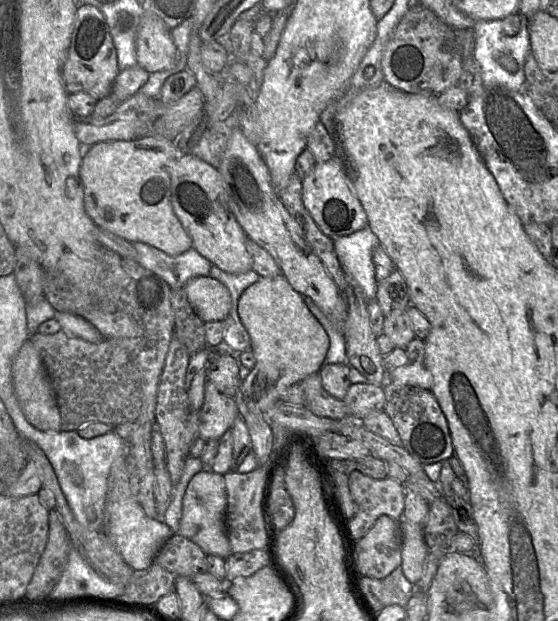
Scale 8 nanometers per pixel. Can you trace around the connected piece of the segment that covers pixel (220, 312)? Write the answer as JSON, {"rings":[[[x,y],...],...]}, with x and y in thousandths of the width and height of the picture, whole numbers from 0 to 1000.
{"rings":[[[360,444],[342,449],[330,462],[335,481],[366,519],[400,519],[416,494],[409,465],[392,452]]]}

